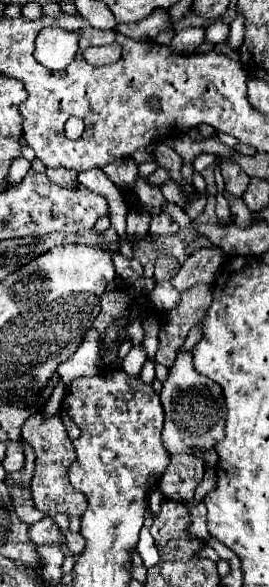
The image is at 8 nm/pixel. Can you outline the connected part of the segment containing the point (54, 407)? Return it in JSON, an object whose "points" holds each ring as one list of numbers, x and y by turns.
{"points":[[60,379,60,382,55,386,52,395,43,407,43,410,41,410,41,414,43,414,43,416,56,415,60,409,64,394,65,385]]}

